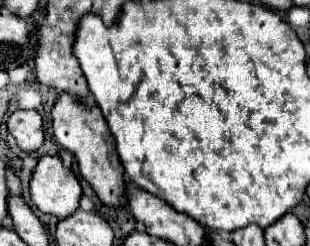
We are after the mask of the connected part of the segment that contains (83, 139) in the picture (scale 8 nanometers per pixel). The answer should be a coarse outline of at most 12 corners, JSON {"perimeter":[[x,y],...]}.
{"perimeter":[[59,93],[55,141],[107,205],[125,205],[123,165],[97,105]]}

